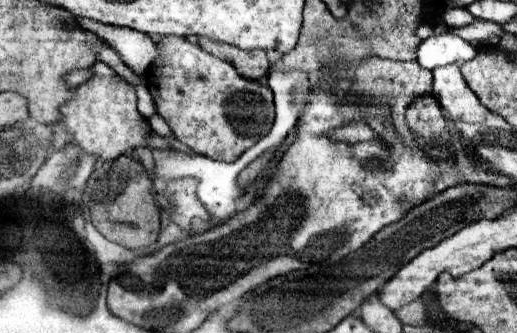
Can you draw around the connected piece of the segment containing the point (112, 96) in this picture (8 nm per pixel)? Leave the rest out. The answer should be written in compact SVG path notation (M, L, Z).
M95 62L93 76L85 84L73 90L73 98L61 108L67 132L73 134L73 142L97 160L113 160L121 154L129 154L137 146L145 146L145 118L137 112L137 96L131 84L123 82L107 64Z

